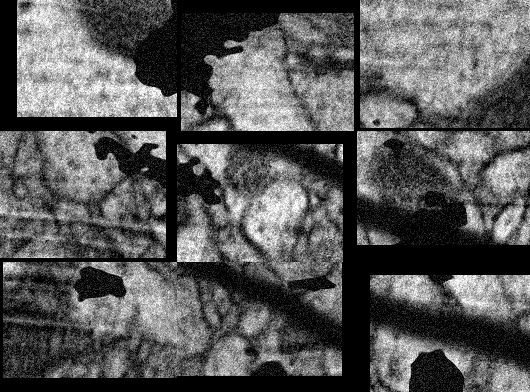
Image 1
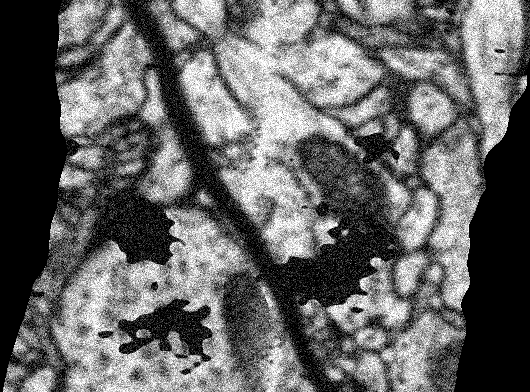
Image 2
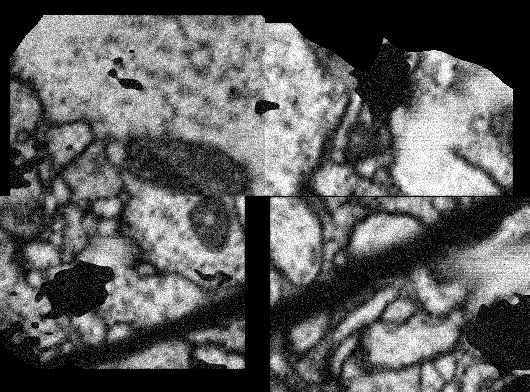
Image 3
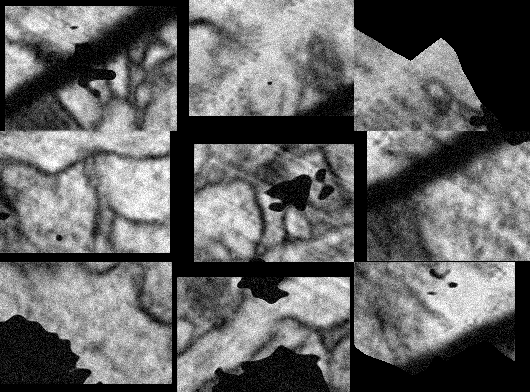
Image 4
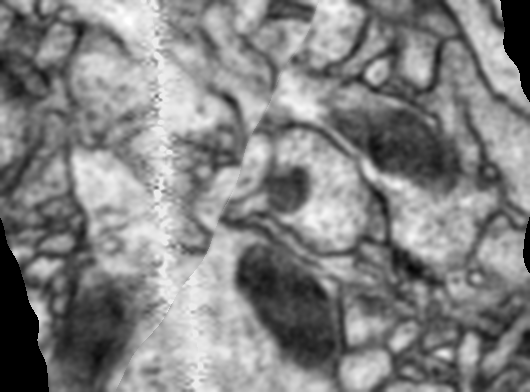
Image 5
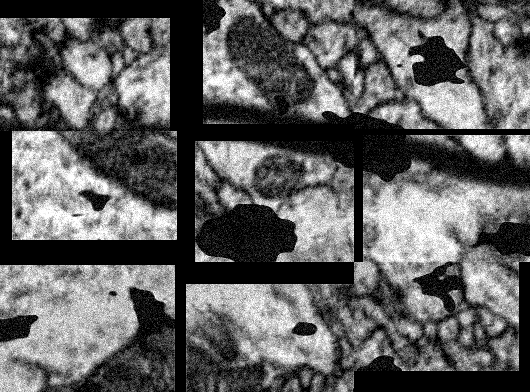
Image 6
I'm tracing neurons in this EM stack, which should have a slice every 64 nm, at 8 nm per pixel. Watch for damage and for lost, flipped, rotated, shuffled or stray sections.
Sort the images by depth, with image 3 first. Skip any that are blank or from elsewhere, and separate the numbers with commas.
3, 2, 4, 5, 1, 6

